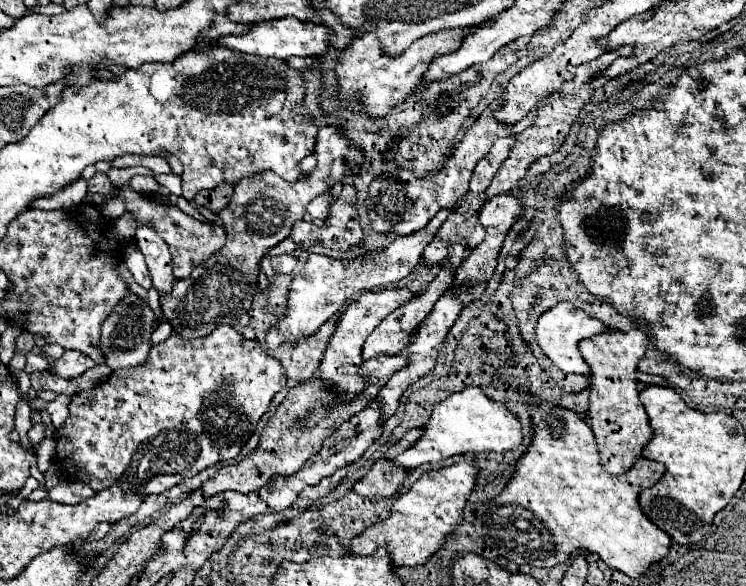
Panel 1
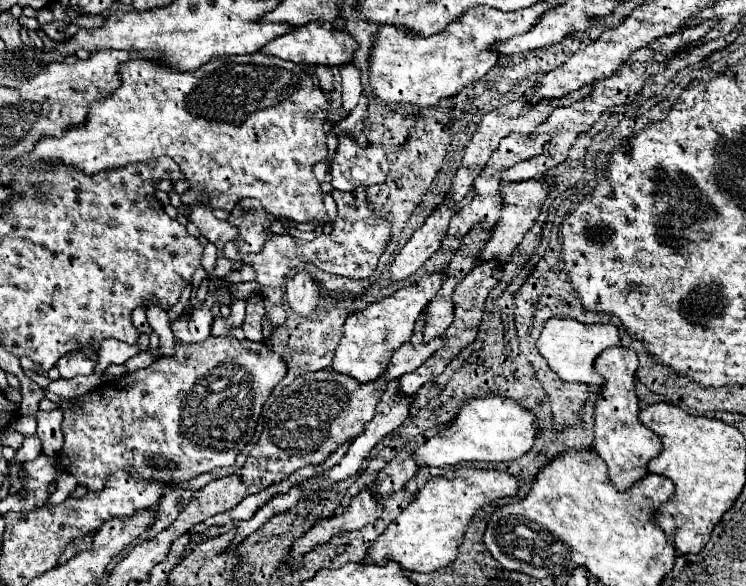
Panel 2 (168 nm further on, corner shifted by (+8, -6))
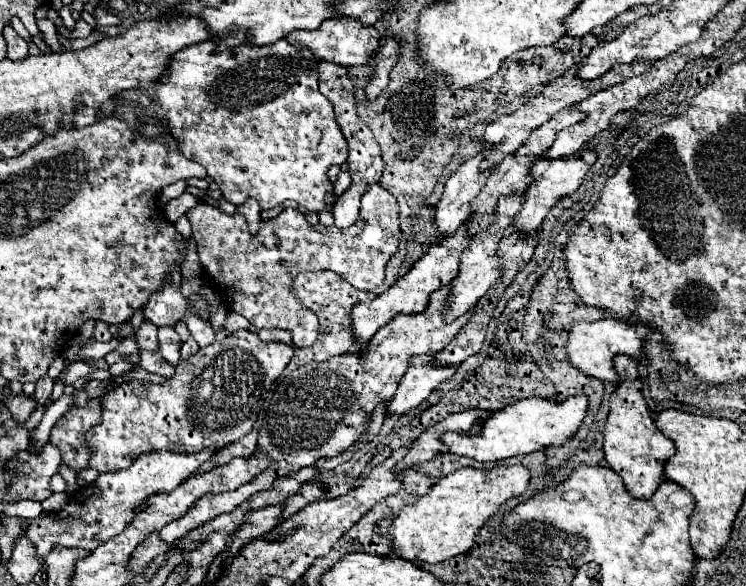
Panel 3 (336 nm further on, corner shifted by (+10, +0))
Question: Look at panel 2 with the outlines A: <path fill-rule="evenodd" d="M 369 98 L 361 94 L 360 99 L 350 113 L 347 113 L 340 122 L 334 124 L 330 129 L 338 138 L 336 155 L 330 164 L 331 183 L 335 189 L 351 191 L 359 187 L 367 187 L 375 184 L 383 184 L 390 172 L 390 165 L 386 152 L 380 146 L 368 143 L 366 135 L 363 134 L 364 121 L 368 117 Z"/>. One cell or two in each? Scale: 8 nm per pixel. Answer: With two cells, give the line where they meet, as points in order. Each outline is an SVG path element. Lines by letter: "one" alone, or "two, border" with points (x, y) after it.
A: two, border (337, 136), (339, 134), (346, 134), (358, 144), (365, 145), (369, 143)

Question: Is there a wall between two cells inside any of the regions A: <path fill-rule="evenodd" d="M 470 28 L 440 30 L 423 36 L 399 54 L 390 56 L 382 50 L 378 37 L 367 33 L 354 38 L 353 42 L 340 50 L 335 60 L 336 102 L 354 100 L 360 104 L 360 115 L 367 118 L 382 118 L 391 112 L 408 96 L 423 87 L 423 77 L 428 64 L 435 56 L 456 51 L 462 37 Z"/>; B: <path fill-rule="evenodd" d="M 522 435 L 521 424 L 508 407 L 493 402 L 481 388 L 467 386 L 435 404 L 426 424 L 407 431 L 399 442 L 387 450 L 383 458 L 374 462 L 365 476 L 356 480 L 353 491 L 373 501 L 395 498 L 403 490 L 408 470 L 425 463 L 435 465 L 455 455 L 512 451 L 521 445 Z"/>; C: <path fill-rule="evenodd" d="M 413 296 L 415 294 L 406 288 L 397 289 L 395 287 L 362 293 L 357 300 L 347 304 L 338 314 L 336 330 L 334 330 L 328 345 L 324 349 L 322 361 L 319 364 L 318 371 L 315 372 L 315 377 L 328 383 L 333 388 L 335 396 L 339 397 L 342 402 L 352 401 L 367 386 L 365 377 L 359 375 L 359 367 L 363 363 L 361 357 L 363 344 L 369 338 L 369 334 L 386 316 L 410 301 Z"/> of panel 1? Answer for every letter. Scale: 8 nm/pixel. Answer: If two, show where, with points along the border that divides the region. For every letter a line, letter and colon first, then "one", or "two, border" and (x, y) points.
A: one
B: two, border (421, 428), (422, 432), (417, 440), (392, 460), (396, 465), (407, 470)
C: one

